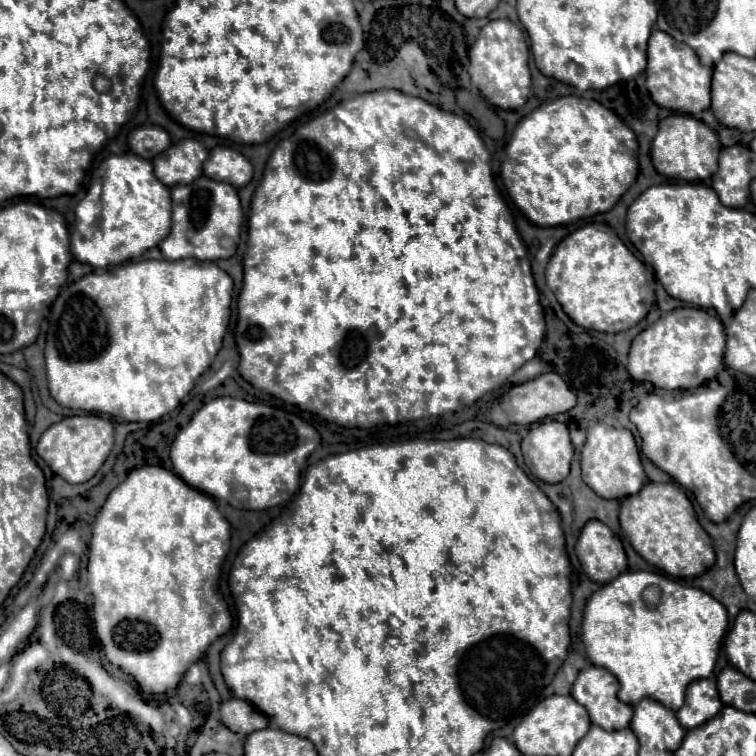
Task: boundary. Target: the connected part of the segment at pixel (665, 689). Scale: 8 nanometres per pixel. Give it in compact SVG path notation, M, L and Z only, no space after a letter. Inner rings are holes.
M626 571L588 599L582 639L588 659L612 671L620 681L620 701L636 705L640 699L650 697L678 711L684 705L688 683L712 677L726 629L726 609L706 591L680 585L654 571ZM650 585L662 589L662 611L648 607L642 599L644 589Z

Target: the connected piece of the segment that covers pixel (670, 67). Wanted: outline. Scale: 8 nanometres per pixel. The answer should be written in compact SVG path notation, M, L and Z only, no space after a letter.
M654 29L648 41L648 67L646 67L646 87L652 99L666 109L696 115L710 107L710 81L712 69L704 67L698 55L686 43L678 43L664 31Z

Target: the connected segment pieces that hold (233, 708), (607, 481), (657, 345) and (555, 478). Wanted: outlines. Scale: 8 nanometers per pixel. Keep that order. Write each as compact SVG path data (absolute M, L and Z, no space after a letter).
M236 697L222 703L220 719L230 731L234 731L242 737L250 735L252 731L268 727L268 717L260 709L256 709L252 703L244 701L244 699L236 699Z
M596 423L588 431L586 445L580 455L582 461L582 481L604 499L622 499L640 491L646 483L646 473L640 461L640 453L634 435L628 429L614 429L604 423Z
M680 307L662 315L636 335L628 355L628 373L636 381L648 381L660 389L694 389L716 377L722 369L726 347L724 325L700 309Z
M544 421L522 439L522 453L534 477L546 483L560 483L570 473L574 447L568 427L558 421Z

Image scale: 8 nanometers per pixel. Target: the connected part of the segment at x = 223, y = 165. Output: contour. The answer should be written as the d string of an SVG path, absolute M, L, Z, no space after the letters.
M214 147L204 163L204 175L222 183L232 183L238 189L252 179L254 169L242 153L228 147Z

